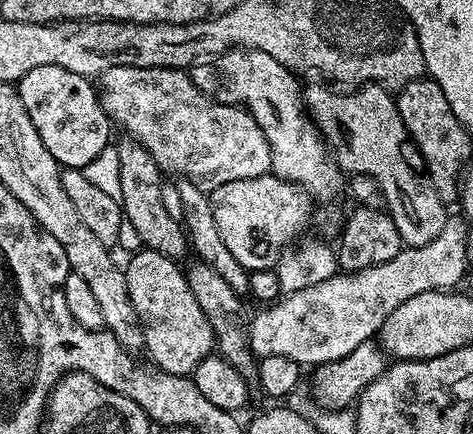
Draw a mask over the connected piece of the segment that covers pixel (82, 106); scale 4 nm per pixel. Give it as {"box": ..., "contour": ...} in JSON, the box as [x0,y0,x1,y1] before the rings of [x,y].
{"box":[18,66,110,170],"contour":[[[38,66],[18,82],[18,91],[42,146],[58,161],[61,169],[83,170],[102,150],[109,147],[110,121],[100,105],[97,85],[89,77],[62,70],[62,66]]]}

